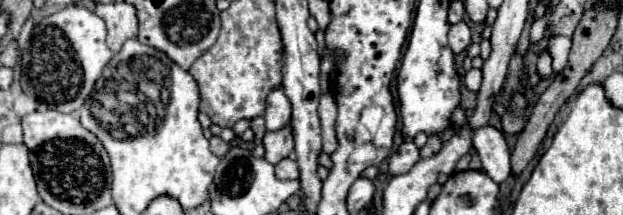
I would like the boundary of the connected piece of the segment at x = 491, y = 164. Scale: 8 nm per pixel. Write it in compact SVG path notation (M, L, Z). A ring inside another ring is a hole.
M491 125L481 127L479 131L473 131L471 143L475 151L481 157L483 171L495 181L503 183L511 175L511 151L507 147L507 141L503 133Z

